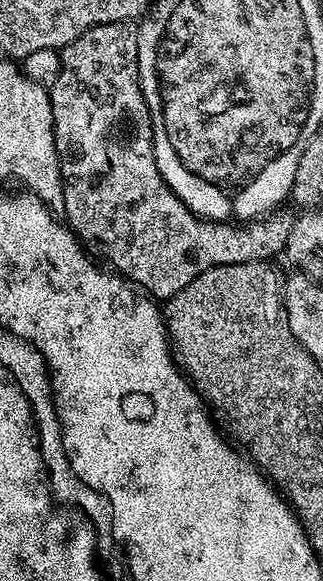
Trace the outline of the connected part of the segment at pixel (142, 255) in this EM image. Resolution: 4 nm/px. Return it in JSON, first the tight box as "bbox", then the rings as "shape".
{"bbox":[48,21,296,299],"shape":[[[117,21],[116,23],[92,27],[88,31],[84,31],[84,35],[77,37],[72,44],[61,50],[60,56],[62,59],[60,75],[56,79],[56,83],[49,86],[48,92],[52,107],[52,119],[54,120],[54,142],[62,172],[62,190],[64,191],[64,207],[66,208],[64,221],[69,228],[74,230],[74,236],[88,246],[89,252],[95,258],[101,259],[118,276],[125,277],[131,285],[151,298],[168,299],[172,295],[184,291],[184,287],[188,287],[188,283],[192,283],[192,279],[196,279],[196,275],[200,275],[212,267],[252,263],[253,261],[270,261],[274,259],[277,253],[281,254],[285,250],[289,233],[292,231],[293,223],[296,220],[295,214],[290,214],[286,207],[268,213],[264,219],[255,220],[253,223],[208,221],[197,217],[164,183],[154,158],[154,130],[150,123],[150,109],[147,107],[142,94],[142,85],[138,82],[138,31],[133,24]]]}

